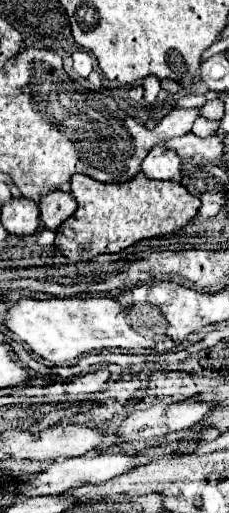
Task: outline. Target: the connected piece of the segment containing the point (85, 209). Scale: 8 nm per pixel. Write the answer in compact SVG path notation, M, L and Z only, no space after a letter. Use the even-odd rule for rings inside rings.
M143 172L125 184L101 184L89 176L75 174L71 180L71 196L79 208L57 230L55 238L57 250L67 256L69 262L87 262L99 254L121 252L145 238L175 234L195 218L201 206L201 200L191 196L179 182L149 180ZM85 238L93 242L91 250L81 246Z

